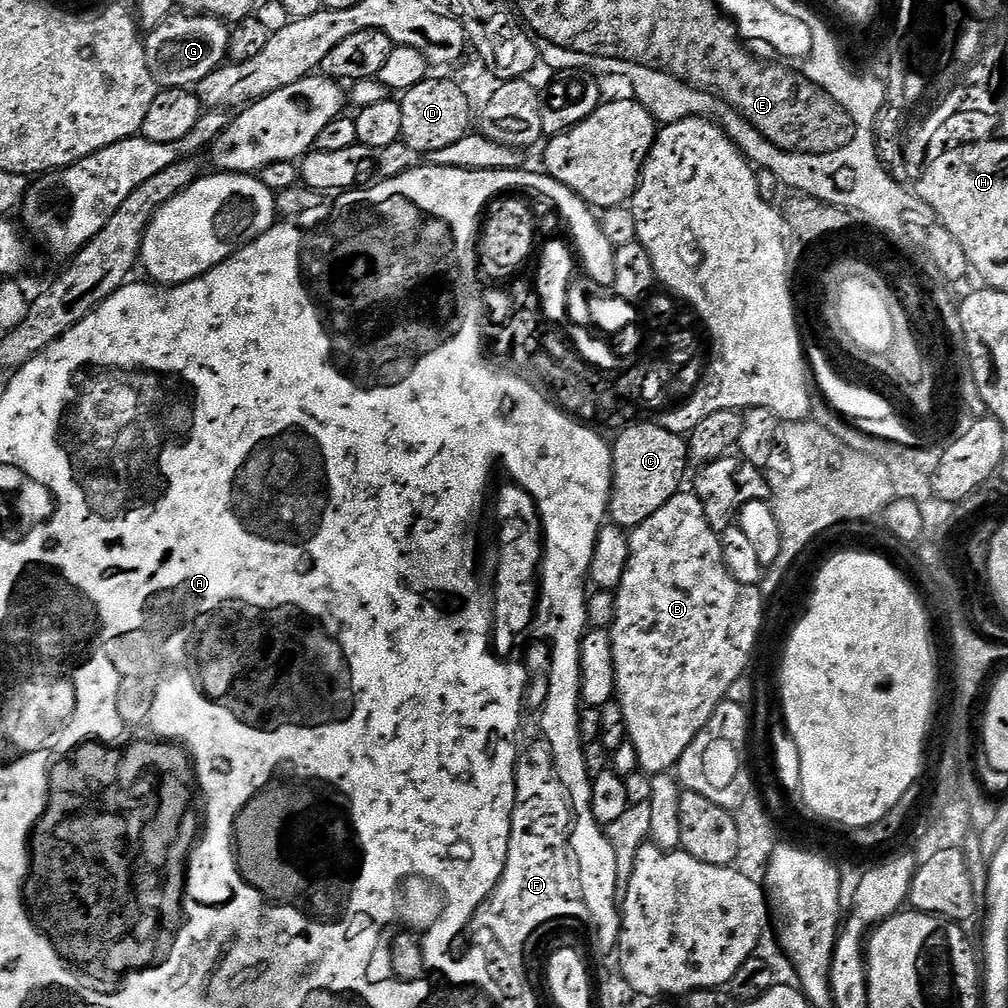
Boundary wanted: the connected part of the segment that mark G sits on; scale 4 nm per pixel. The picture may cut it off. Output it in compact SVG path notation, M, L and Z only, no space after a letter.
M193 14L169 16L157 28L151 29L144 40L144 53L146 54L146 62L150 66L150 74L156 79L157 85L161 89L191 89L199 84L202 78L206 78L206 74L210 74L215 68L225 63L226 57L229 55L229 33L229 25L217 16Z

